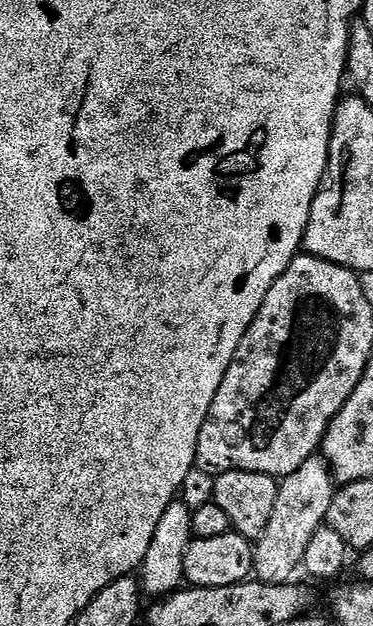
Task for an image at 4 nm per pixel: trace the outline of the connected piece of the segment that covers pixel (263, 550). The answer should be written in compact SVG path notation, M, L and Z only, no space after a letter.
M320 455L307 458L295 474L284 477L277 486L275 510L271 510L271 522L267 530L256 541L253 553L253 570L256 579L262 584L287 584L303 565L303 554L307 554L307 545L315 530L319 530L331 510L331 498L335 491L335 481L327 471Z

